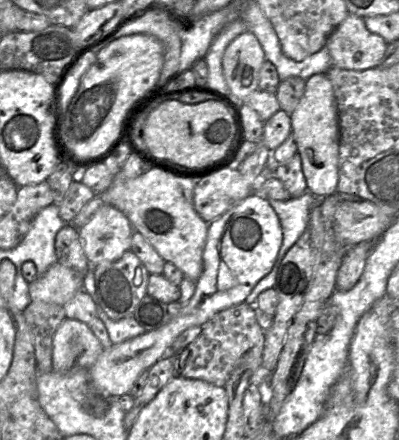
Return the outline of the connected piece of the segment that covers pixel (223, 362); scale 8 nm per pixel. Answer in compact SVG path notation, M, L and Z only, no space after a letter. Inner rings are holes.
M245 302L222 310L202 325L200 335L177 355L177 376L187 379L196 379L210 384L224 387L231 373L237 365L247 366L253 371L251 383L267 386L273 372L262 366L262 355L265 343L266 331L256 319L256 307Z

